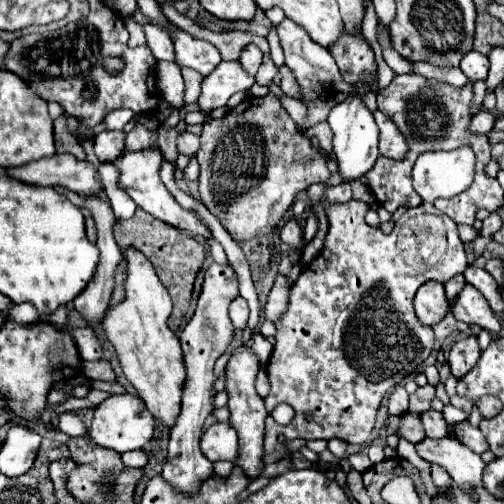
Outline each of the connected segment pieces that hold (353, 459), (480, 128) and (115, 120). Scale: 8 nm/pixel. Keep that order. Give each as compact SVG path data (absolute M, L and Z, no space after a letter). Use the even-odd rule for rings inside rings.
M352 454L350 456L350 464L352 464L352 468L354 470L358 470L358 472L364 472L364 470L368 470L370 466L372 466L372 462L370 462L370 458L366 456L366 454Z
M480 110L472 118L472 134L488 134L492 130L492 116L486 110Z
M110 110L108 114L104 114L102 122L106 124L106 130L122 130L132 118L134 118L132 110Z

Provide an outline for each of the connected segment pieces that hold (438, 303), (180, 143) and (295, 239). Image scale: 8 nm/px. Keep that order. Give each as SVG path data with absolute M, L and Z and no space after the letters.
M426 282L424 286L420 286L414 298L414 310L416 316L420 318L420 324L424 326L438 324L450 310L448 300L444 296L444 286L440 282Z
M190 132L178 134L178 140L176 140L176 150L178 150L178 154L194 156L196 150L198 150L198 146L200 146L200 136L190 134Z
M288 220L288 222L282 226L282 230L280 230L280 238L282 238L282 242L286 242L288 246L292 246L292 248L296 248L296 250L300 250L300 248L304 246L302 230L298 228L296 220Z

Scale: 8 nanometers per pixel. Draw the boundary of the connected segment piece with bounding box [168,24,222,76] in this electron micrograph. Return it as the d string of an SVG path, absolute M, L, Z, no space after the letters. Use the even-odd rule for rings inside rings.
M173 24L169 25L168 31L176 46L176 62L180 66L198 70L202 76L208 76L222 62L220 52L210 42L192 38L188 32Z

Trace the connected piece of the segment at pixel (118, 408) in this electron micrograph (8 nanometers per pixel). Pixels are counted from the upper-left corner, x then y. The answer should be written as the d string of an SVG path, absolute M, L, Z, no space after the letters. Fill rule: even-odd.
M114 394L108 400L104 400L96 410L94 410L94 420L90 426L90 438L92 442L96 442L98 446L116 450L118 454L130 452L130 450L140 450L144 448L146 442L152 440L154 436L154 418L152 414L146 410L144 402L138 396L132 394Z

